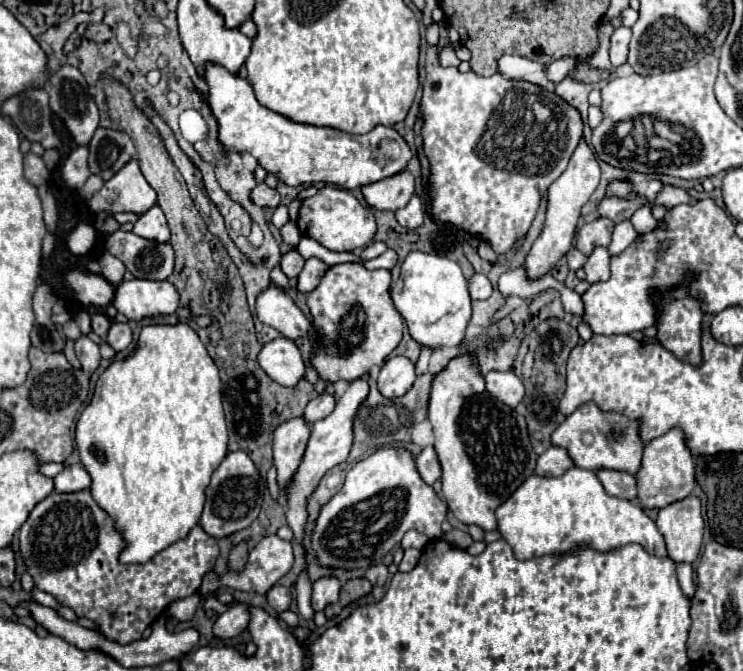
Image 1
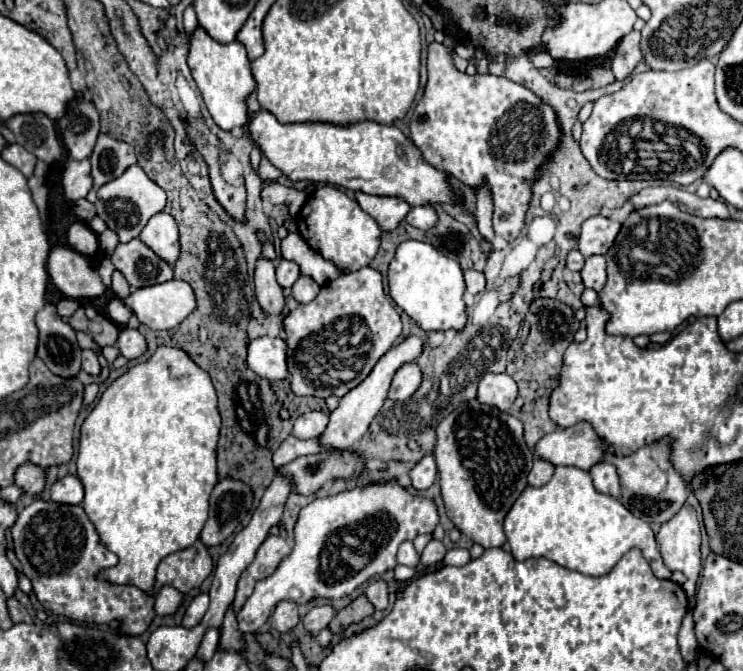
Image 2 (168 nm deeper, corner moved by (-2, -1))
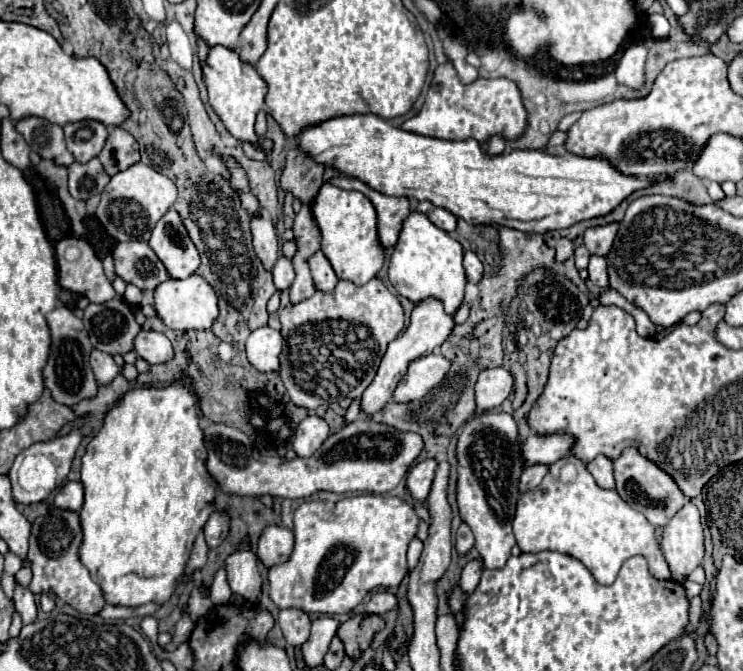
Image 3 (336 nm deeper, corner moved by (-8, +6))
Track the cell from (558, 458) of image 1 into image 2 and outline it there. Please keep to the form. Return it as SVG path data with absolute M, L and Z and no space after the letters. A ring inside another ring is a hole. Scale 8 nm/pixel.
M536 458L532 470L528 472L528 486L534 486L534 488L544 486L552 478L552 474L554 474L554 466L550 462Z

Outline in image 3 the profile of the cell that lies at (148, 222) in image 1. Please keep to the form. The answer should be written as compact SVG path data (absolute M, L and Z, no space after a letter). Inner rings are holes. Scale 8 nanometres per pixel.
M176 209L166 211L166 215L156 223L152 229L150 247L174 279L190 277L200 265L200 255L190 241Z

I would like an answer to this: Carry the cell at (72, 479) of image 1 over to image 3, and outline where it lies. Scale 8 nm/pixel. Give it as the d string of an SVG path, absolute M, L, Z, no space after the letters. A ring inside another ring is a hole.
M68 481L60 487L60 491L54 497L54 505L60 509L74 509L78 511L84 501L84 485L80 481Z

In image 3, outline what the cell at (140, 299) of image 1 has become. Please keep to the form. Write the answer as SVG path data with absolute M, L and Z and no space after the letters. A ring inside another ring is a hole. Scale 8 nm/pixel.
M190 275L188 279L168 279L154 289L154 309L162 323L170 329L208 329L218 317L218 297L212 287L200 277Z

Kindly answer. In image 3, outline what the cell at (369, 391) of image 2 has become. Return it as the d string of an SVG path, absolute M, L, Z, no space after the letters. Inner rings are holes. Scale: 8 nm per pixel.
M430 299L430 301L418 303L416 309L412 311L408 329L404 329L404 331L388 345L388 349L386 349L386 353L384 353L384 357L382 357L382 363L380 363L380 367L378 367L378 373L376 373L374 381L372 381L372 383L366 387L366 391L362 393L362 397L360 397L360 411L362 411L368 419L376 417L376 415L384 409L384 405L392 399L394 389L396 389L398 381L402 379L402 375L406 373L408 365L410 365L414 359L424 357L424 355L430 355L436 347L440 347L440 345L446 341L446 337L450 335L452 327L454 327L452 315L448 315L448 313L444 311L444 307L442 307L442 303L440 303L438 299Z

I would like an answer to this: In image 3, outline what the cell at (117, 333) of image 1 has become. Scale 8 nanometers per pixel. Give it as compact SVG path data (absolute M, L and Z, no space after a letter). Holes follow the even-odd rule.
M140 331L134 339L134 351L148 363L164 363L172 357L172 345L164 333Z

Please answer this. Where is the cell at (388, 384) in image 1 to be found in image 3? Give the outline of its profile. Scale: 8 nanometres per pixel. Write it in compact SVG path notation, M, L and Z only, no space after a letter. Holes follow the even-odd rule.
M430 353L426 357L420 357L408 365L406 375L398 383L394 391L394 401L414 401L418 397L424 397L430 389L434 389L442 377L446 377L450 369L450 361L442 357L440 353Z

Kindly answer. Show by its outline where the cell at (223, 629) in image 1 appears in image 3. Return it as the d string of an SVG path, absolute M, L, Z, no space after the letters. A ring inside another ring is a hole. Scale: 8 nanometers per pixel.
M362 493L362 495L354 495L354 497L346 497L346 499L338 501L332 509L326 509L324 501L306 501L306 503L302 503L296 509L296 513L294 513L294 537L296 537L296 545L294 545L294 551L292 551L290 559L286 563L280 563L280 565L274 565L274 567L268 569L270 599L280 609L284 609L284 607L296 607L296 609L302 609L306 613L328 613L328 615L334 615L334 613L348 613L348 611L352 611L366 597L366 593L370 593L374 587L398 587L400 585L400 581L408 573L406 549L408 549L408 543L414 539L414 535L418 531L418 523L420 523L420 517L416 515L414 505L408 503L408 501L404 501L404 499L400 499L400 497L392 497L392 495Z

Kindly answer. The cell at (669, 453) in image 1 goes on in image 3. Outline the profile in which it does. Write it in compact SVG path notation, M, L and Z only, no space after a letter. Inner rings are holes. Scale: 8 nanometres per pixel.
M628 447L622 451L622 455L618 457L618 461L614 461L614 477L616 477L616 491L618 495L636 511L644 513L646 519L652 525L664 527L688 501L686 495L680 491L680 487L676 485L676 481L662 471L654 461L650 461L648 457L644 457L638 449Z

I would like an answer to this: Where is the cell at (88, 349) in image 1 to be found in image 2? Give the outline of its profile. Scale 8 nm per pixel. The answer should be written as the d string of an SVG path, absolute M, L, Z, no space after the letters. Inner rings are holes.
M84 350L84 352L82 352L82 368L84 368L84 372L88 372L88 374L92 374L92 376L98 376L98 374L100 374L98 356L96 356L92 350Z

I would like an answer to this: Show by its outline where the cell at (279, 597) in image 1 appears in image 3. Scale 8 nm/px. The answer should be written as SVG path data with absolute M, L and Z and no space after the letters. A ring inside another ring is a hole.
M280 609L278 625L286 637L286 641L294 647L300 647L310 635L310 617L300 609Z

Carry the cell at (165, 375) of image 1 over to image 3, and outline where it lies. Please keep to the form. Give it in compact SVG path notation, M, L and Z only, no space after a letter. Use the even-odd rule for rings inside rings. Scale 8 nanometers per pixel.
M184 373L178 379L166 383L164 387L136 387L126 391L104 415L104 423L102 429L98 431L98 435L88 443L86 453L82 457L82 483L84 483L84 505L80 509L80 517L82 517L82 533L84 533L84 543L80 549L80 561L82 565L90 571L90 575L94 577L94 581L102 587L104 597L110 605L122 605L122 607L138 607L150 601L158 601L158 603L166 603L170 599L170 595L176 589L176 579L182 575L184 565L190 557L192 545L196 535L202 531L204 523L208 521L210 513L214 511L214 497L216 497L216 479L210 475L208 467L206 467L206 445L204 445L204 431L200 427L202 421L202 407L200 407L200 395L196 395L194 391L194 379Z

